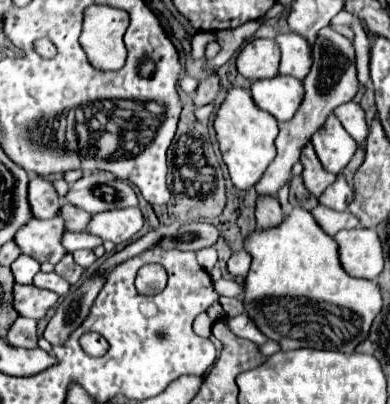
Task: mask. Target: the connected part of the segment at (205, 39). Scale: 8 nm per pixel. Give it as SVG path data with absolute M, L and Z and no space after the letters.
M196 32L192 38L192 58L204 58L208 42L216 40L216 32Z

